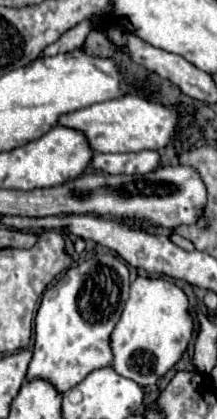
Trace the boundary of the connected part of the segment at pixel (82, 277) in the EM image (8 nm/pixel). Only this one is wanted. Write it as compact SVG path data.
M94 255L68 269L68 273L46 289L36 313L34 357L28 381L46 379L58 393L76 387L86 375L112 363L110 333L120 319L128 299L128 265L114 255Z

